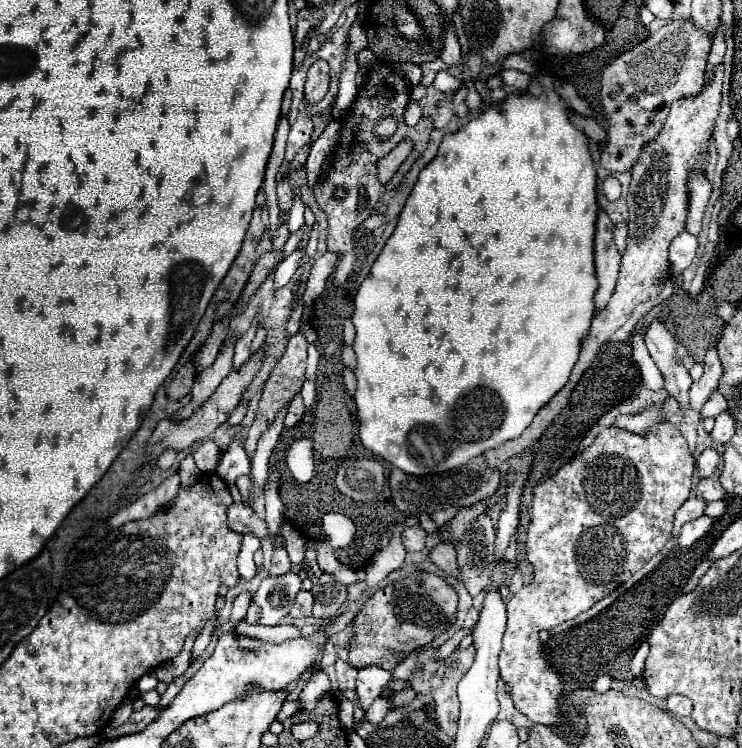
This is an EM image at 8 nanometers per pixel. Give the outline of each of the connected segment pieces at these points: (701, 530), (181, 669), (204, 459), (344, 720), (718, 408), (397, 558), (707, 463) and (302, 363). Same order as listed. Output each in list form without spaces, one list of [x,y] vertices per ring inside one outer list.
[[[698,517],[698,519],[694,519],[694,521],[690,521],[690,523],[686,523],[684,527],[682,527],[682,531],[680,531],[680,537],[678,537],[678,545],[682,547],[682,549],[688,549],[688,547],[692,547],[692,543],[696,543],[708,529],[710,529],[710,525],[712,525],[712,519],[710,517]]]
[[[194,631],[186,639],[180,654],[172,661],[164,663],[165,665],[162,665],[155,670],[156,677],[159,681],[170,684],[174,679],[183,675],[190,665],[191,650],[194,641],[199,634],[199,631]]]
[[[204,441],[196,451],[194,451],[194,461],[200,471],[214,471],[222,459],[222,449],[214,441]]]
[[[347,699],[339,703],[338,718],[341,725],[348,731],[353,730],[354,724],[354,705]]]
[[[714,391],[708,399],[708,403],[702,407],[700,411],[700,419],[706,419],[706,417],[716,417],[720,415],[722,411],[726,411],[726,399],[720,395],[720,391]]]
[[[412,515],[412,517],[404,519],[402,523],[398,523],[398,525],[394,527],[392,539],[390,539],[388,547],[382,549],[382,551],[378,551],[378,553],[370,559],[370,563],[366,565],[366,585],[372,587],[372,585],[380,583],[384,577],[388,577],[392,571],[396,571],[396,569],[404,563],[404,557],[406,557],[408,551],[402,547],[400,535],[402,535],[402,531],[404,531],[406,527],[412,527],[412,525],[416,525],[416,523],[418,523],[418,517]]]
[[[706,449],[706,451],[702,451],[700,457],[696,459],[696,467],[698,467],[700,477],[702,477],[702,479],[704,479],[704,477],[710,477],[710,475],[716,471],[718,463],[720,463],[720,453],[718,453],[716,449]]]
[[[296,333],[290,337],[288,341],[288,347],[282,355],[282,359],[276,363],[276,367],[272,369],[266,385],[264,385],[264,391],[262,391],[261,399],[259,401],[258,410],[256,413],[255,420],[248,431],[246,439],[246,449],[250,455],[254,455],[254,447],[258,443],[261,435],[268,429],[268,425],[272,423],[272,419],[276,417],[276,413],[288,403],[292,401],[292,397],[296,393],[300,393],[300,387],[304,383],[304,369],[306,369],[306,349],[308,349],[308,341],[304,339],[302,333]]]

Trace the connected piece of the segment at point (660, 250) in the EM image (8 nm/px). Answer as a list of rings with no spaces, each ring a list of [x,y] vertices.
[[[720,65],[714,81],[708,87],[704,87],[700,91],[700,95],[696,95],[692,99],[680,99],[678,103],[674,103],[670,107],[670,115],[666,119],[662,133],[658,135],[658,139],[654,139],[650,145],[646,145],[646,149],[642,151],[642,157],[634,163],[632,183],[630,183],[630,191],[626,197],[628,211],[630,211],[628,241],[626,241],[626,249],[622,255],[618,283],[616,283],[616,289],[610,297],[610,303],[602,311],[596,313],[596,317],[592,321],[590,335],[582,343],[578,365],[572,369],[568,383],[550,400],[550,403],[538,411],[534,421],[526,427],[526,431],[518,439],[506,441],[504,445],[484,453],[488,465],[500,467],[510,457],[516,457],[522,451],[522,447],[532,445],[544,433],[544,429],[554,421],[554,417],[566,407],[572,389],[580,381],[582,373],[598,357],[600,347],[606,343],[606,339],[610,339],[614,335],[614,331],[618,331],[628,321],[628,317],[632,315],[636,305],[658,297],[660,291],[664,289],[664,283],[670,279],[668,245],[676,235],[680,235],[684,231],[684,221],[686,221],[686,213],[688,213],[688,189],[686,189],[688,169],[704,171],[704,167],[706,167],[706,159],[708,159],[706,147],[708,147],[708,141],[712,137],[716,117],[720,113],[722,71],[724,71],[724,67]]]

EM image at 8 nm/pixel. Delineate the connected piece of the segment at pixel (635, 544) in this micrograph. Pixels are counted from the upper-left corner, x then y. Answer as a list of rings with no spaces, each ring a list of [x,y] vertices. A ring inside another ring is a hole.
[[[662,421],[650,435],[634,435],[630,431],[620,431],[618,427],[602,431],[592,447],[576,455],[552,479],[534,489],[526,537],[526,555],[534,565],[534,579],[506,603],[508,627],[502,637],[502,651],[498,659],[500,677],[512,687],[514,707],[532,723],[552,727],[564,723],[560,711],[564,679],[550,667],[550,661],[544,659],[544,645],[538,633],[590,609],[594,603],[610,595],[622,581],[628,581],[636,571],[640,571],[644,563],[666,545],[674,513],[690,495],[692,473],[694,457],[688,451],[686,439],[676,425]]]

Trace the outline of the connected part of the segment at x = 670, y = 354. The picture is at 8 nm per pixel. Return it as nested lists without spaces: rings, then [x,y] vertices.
[[[654,321],[646,331],[646,347],[664,377],[668,395],[680,401],[680,409],[688,409],[688,389],[692,385],[692,377],[676,357],[674,335],[664,325]]]

